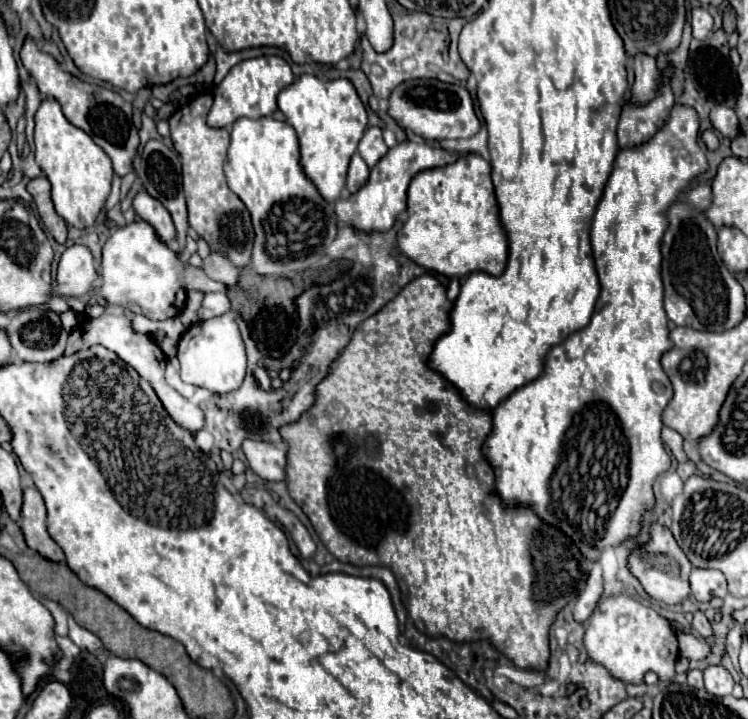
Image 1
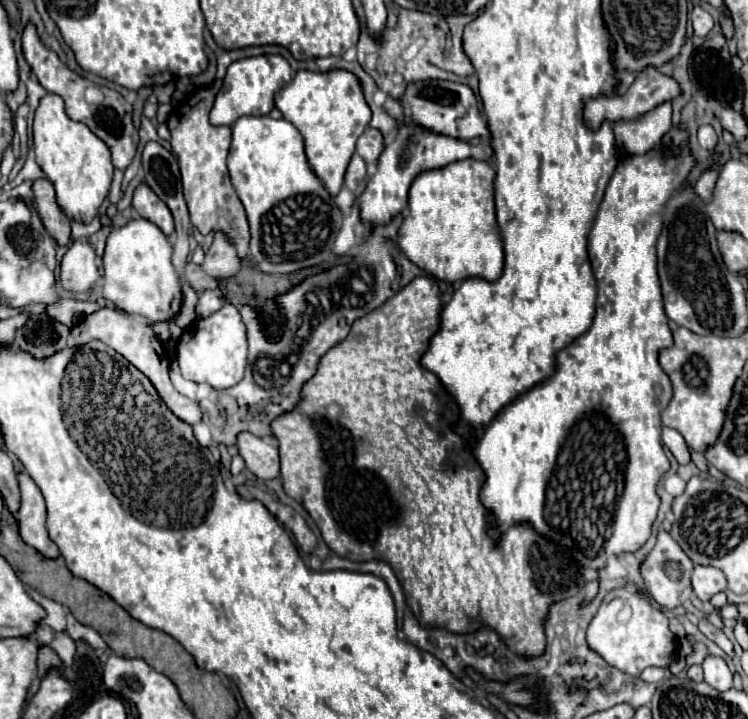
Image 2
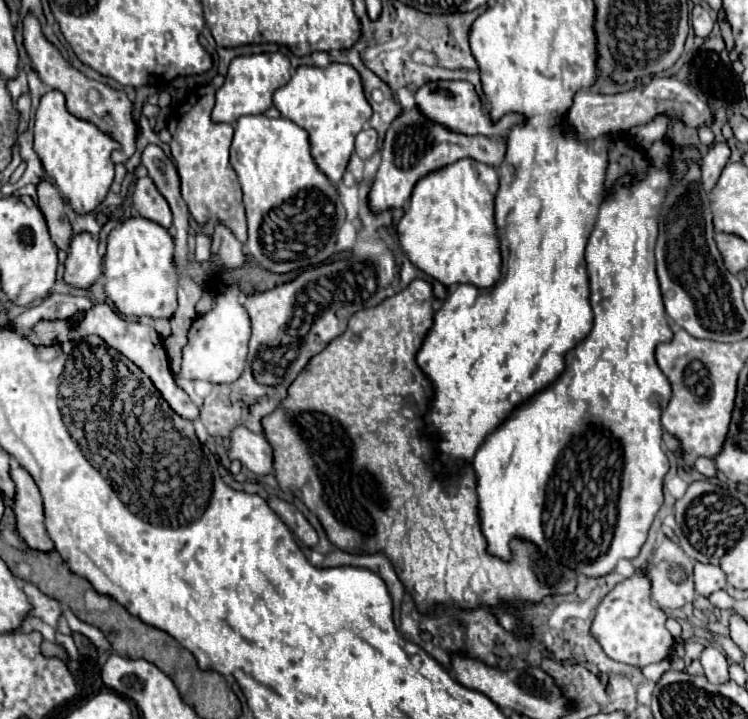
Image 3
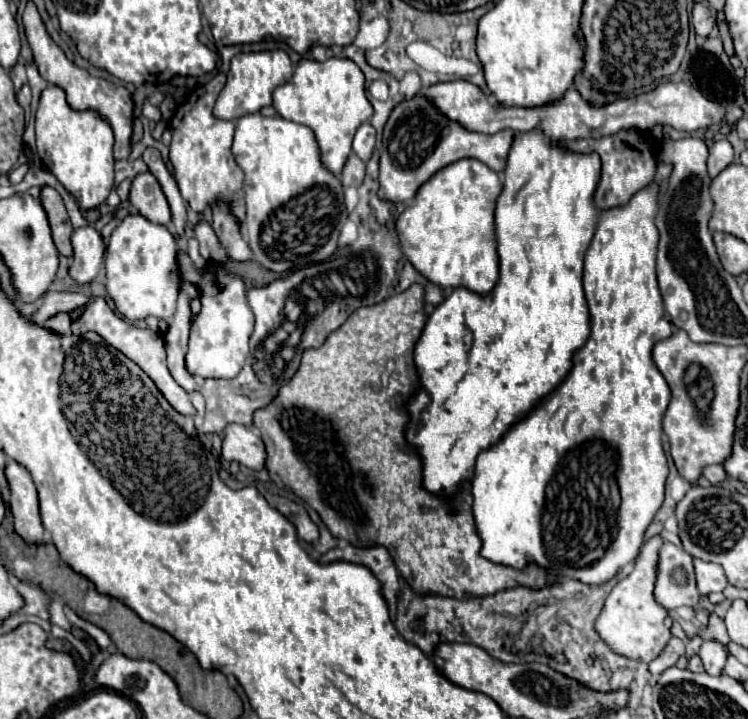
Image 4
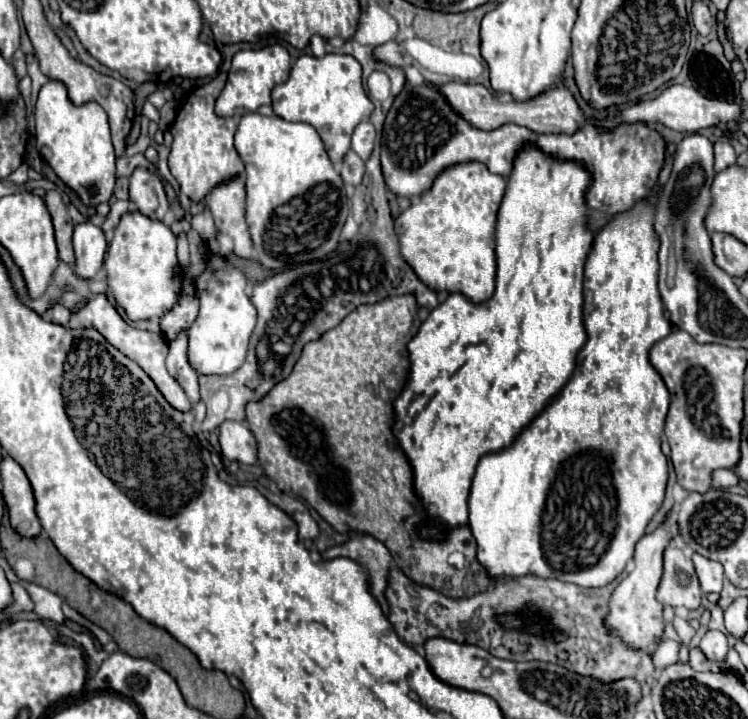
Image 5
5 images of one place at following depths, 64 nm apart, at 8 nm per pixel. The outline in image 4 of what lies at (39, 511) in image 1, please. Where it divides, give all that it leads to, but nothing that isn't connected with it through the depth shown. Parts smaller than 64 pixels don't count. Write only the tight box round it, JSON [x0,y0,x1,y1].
[4,460,44,544]

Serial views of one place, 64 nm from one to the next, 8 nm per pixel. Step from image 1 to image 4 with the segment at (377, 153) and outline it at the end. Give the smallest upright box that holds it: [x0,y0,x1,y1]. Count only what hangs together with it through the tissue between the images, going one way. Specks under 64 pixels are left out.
[352,122,376,162]

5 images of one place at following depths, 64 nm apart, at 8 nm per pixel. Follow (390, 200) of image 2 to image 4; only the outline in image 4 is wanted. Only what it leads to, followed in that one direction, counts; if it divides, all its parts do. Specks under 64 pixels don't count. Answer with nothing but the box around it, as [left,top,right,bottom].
[380,92,514,202]

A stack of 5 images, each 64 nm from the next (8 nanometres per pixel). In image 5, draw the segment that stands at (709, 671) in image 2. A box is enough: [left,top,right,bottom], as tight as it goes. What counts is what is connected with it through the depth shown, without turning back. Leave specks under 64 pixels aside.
[700,630,728,660]

